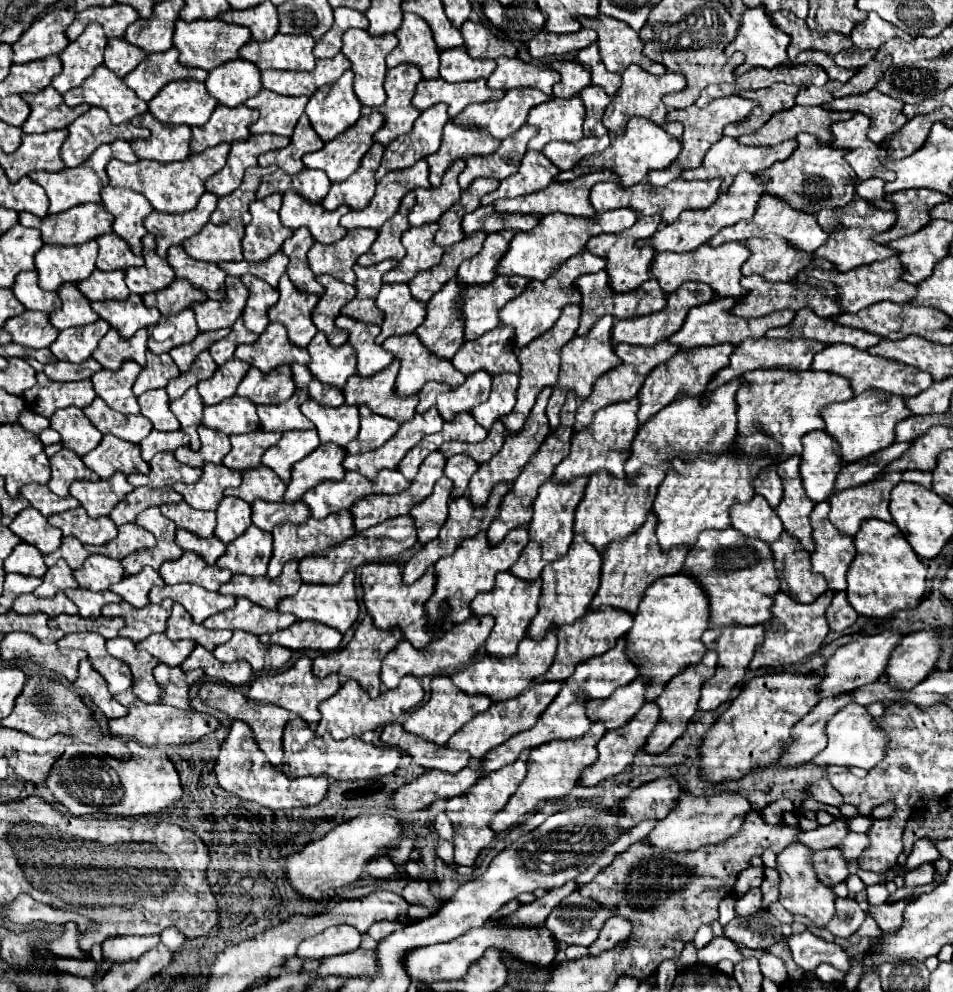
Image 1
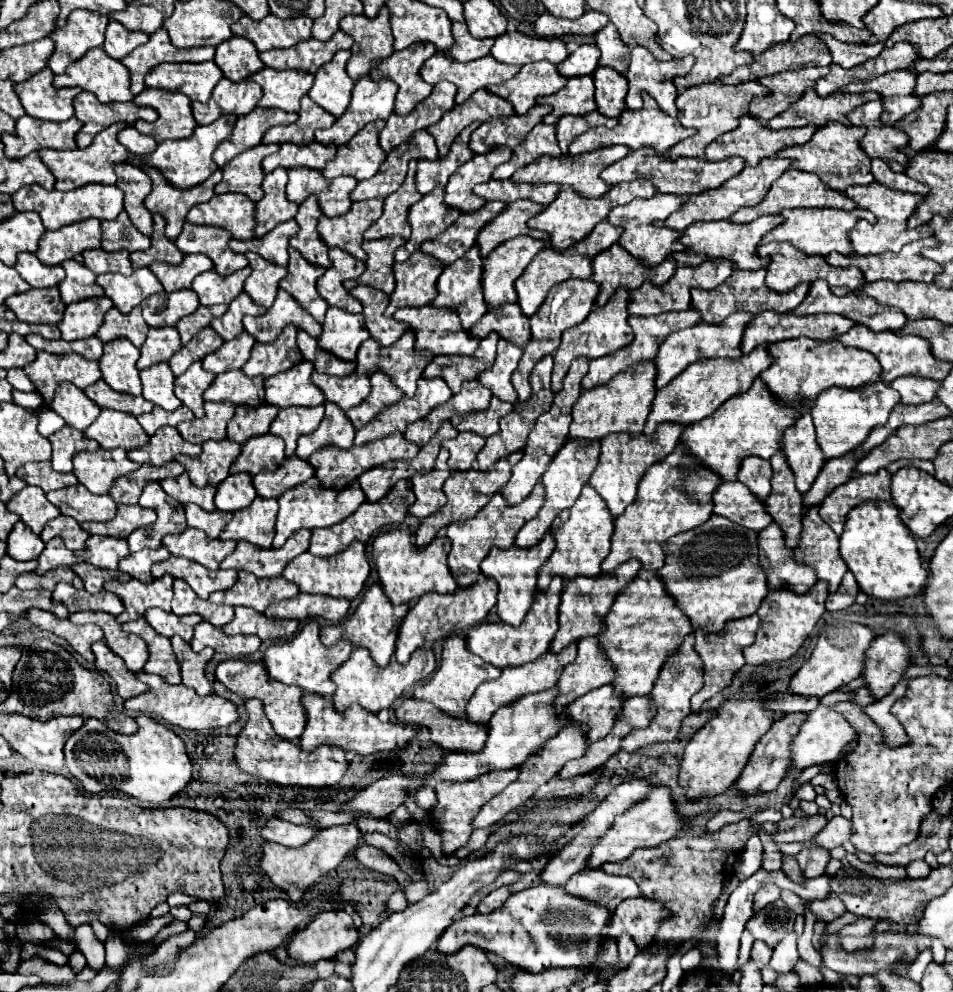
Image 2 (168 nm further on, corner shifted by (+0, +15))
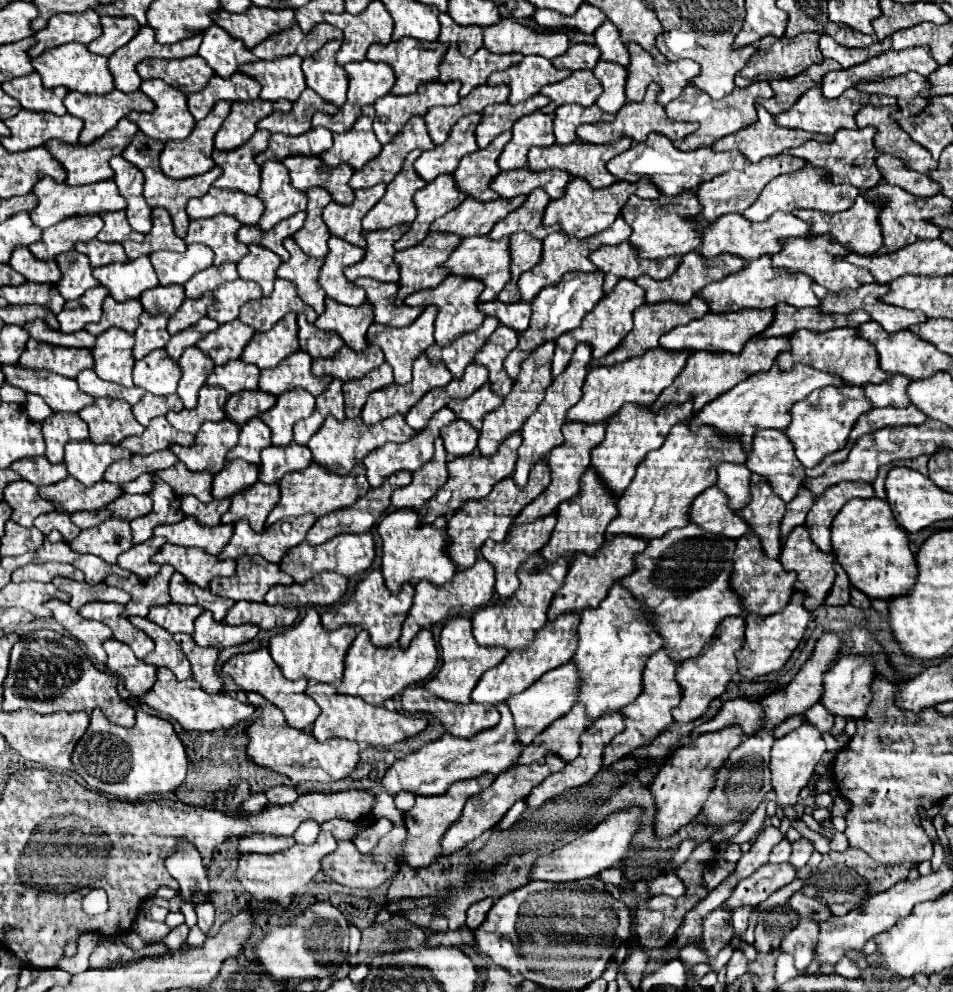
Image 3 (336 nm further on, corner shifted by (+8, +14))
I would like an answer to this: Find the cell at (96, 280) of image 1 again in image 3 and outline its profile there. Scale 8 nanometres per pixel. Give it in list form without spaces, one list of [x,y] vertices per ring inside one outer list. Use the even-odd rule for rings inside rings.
[[[98,239],[88,243],[76,243],[76,249],[84,255],[88,255],[92,267],[102,267],[110,263],[124,263],[128,261],[124,247],[120,243],[102,243]]]

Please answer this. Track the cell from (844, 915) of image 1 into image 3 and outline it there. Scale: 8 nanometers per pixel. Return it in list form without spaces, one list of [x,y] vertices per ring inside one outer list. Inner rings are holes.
[[[800,919],[800,923],[782,939],[780,951],[794,957],[798,971],[804,971],[812,961],[812,949],[818,937],[818,923],[812,919]]]

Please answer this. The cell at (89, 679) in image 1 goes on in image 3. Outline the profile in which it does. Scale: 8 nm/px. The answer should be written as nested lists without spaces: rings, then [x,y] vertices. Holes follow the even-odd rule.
[[[110,639],[104,643],[104,649],[108,653],[108,661],[106,667],[124,677],[124,685],[126,689],[134,695],[134,697],[142,697],[144,693],[148,693],[156,681],[156,667],[154,665],[146,665],[142,659],[138,659],[132,649],[116,639]]]

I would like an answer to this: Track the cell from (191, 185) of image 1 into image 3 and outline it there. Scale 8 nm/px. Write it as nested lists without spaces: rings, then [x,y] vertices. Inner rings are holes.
[[[218,101],[218,103],[212,107],[212,113],[208,113],[208,117],[196,121],[194,131],[192,131],[186,139],[182,139],[182,141],[174,139],[174,141],[168,141],[168,143],[166,143],[164,151],[160,153],[160,167],[162,167],[164,175],[168,175],[168,177],[172,177],[172,179],[184,179],[184,177],[202,175],[204,171],[208,171],[208,169],[212,169],[212,167],[216,165],[216,163],[212,161],[214,135],[218,133],[218,129],[220,129],[220,125],[224,123],[224,119],[228,117],[230,105],[232,105],[232,103],[228,103],[228,101]]]

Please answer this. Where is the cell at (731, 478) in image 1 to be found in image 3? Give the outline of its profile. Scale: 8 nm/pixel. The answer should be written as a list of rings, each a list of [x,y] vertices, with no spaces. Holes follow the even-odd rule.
[[[802,363],[794,365],[790,371],[782,371],[778,365],[774,365],[768,373],[756,373],[756,377],[748,377],[748,381],[742,381],[736,385],[736,389],[730,389],[718,399],[710,401],[700,413],[696,413],[692,427],[698,429],[700,425],[714,425],[724,433],[738,433],[744,451],[750,453],[752,437],[758,429],[786,429],[790,425],[790,407],[810,395],[814,389],[822,389],[826,385],[840,387],[844,381],[834,373],[824,373]]]

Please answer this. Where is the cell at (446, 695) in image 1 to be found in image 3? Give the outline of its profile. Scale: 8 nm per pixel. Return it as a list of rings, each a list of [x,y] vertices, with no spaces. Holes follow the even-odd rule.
[[[470,617],[448,619],[440,633],[440,647],[442,647],[442,667],[424,687],[430,693],[436,693],[438,697],[456,701],[456,703],[470,703],[470,693],[476,687],[482,673],[496,667],[508,653],[508,649],[502,649],[502,647],[478,645],[472,635],[472,619]]]

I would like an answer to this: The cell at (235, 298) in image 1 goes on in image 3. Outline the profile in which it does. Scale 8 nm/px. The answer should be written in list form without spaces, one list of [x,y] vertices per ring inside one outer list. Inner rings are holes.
[[[226,263],[220,267],[212,265],[212,267],[196,273],[190,281],[186,281],[184,291],[186,291],[188,299],[196,299],[196,297],[202,297],[206,291],[214,291],[218,285],[222,285],[226,281],[234,281],[234,279],[238,279],[236,263]]]

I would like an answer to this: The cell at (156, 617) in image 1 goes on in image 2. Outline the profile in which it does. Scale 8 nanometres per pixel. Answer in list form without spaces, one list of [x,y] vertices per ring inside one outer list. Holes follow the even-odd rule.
[[[164,574],[160,580],[152,580],[150,584],[140,584],[138,580],[128,582],[106,582],[104,590],[114,592],[124,602],[124,612],[116,618],[120,622],[138,620],[144,616],[148,608],[162,608],[164,612],[170,612],[170,600],[172,600],[172,582],[174,578]]]

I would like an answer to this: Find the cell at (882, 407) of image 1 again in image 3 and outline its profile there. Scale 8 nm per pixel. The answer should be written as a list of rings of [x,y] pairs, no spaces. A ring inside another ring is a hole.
[[[824,387],[824,389],[816,389],[812,391],[808,397],[804,397],[804,401],[798,401],[796,405],[792,405],[790,409],[790,425],[786,429],[788,439],[794,445],[796,457],[804,467],[816,467],[824,455],[834,453],[836,449],[842,449],[846,445],[846,439],[856,423],[856,419],[866,413],[872,405],[868,405],[868,399],[864,397],[864,389],[862,387]]]

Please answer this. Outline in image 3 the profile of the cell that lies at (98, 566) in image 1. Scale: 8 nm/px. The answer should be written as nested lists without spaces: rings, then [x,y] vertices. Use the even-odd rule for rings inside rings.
[[[110,517],[102,525],[80,531],[80,535],[70,541],[70,547],[76,553],[92,553],[114,565],[118,555],[134,545],[132,537],[128,519]]]

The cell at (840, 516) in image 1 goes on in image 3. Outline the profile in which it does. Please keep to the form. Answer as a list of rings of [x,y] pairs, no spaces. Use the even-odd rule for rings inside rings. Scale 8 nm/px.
[[[838,483],[826,489],[822,497],[818,497],[808,511],[806,529],[816,547],[824,553],[832,551],[830,545],[830,525],[842,505],[854,497],[874,497],[874,489],[868,483]]]

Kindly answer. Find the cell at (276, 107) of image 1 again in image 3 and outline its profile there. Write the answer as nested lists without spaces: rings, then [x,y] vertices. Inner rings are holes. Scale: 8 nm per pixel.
[[[284,55],[272,61],[256,61],[240,65],[240,71],[260,81],[260,97],[266,101],[290,99],[296,101],[306,89],[306,79],[300,69],[302,59],[298,55]]]

